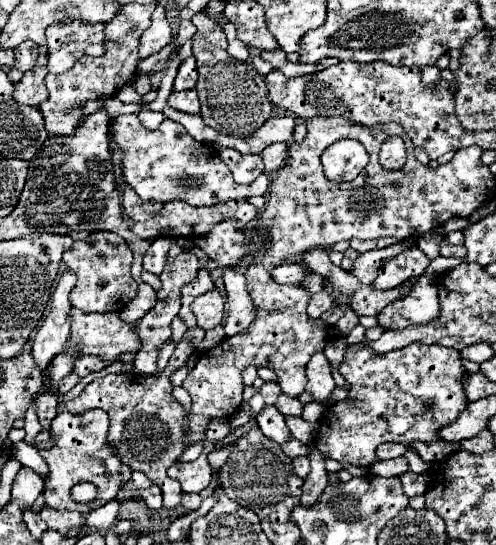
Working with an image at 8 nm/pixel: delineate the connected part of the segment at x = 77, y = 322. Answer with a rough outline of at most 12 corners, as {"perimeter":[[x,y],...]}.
{"perimeter":[[72,307],[72,355],[116,361],[140,349],[120,313]]}

